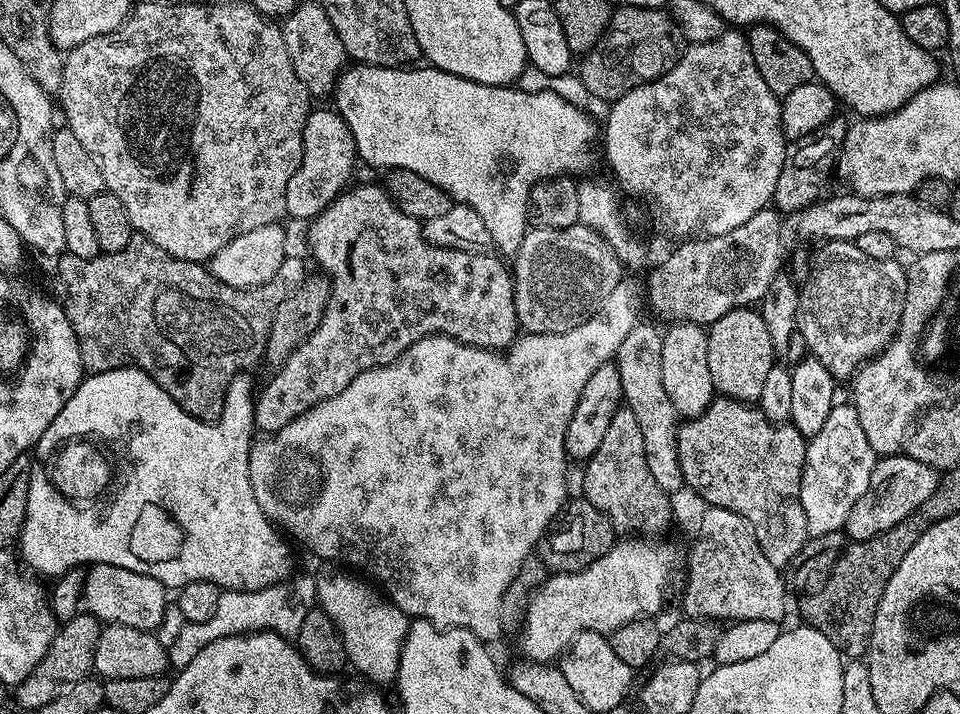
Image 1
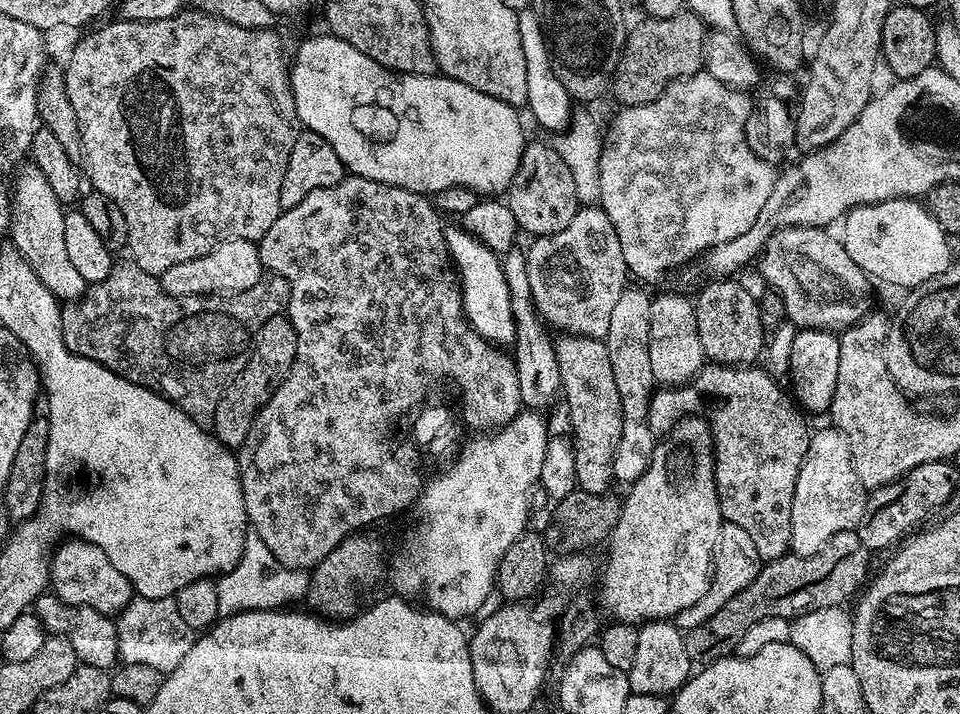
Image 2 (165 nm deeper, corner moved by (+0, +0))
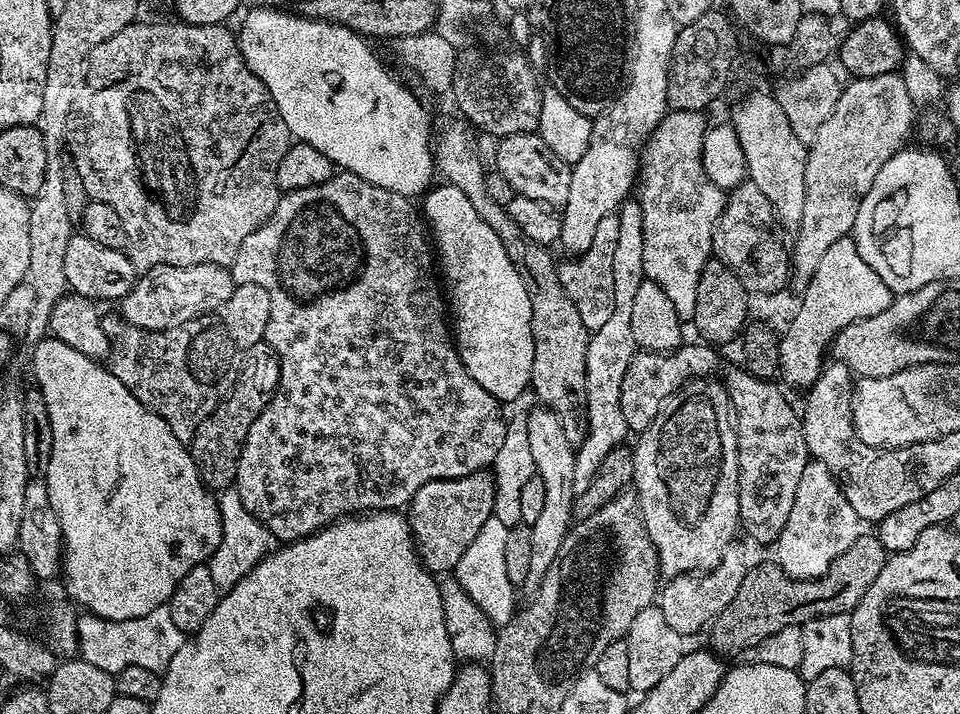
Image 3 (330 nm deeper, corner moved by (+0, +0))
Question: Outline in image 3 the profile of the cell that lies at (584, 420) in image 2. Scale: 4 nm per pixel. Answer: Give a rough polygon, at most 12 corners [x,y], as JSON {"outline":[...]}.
{"outline":[[435,137],[434,168],[502,238],[526,294],[531,391],[579,446],[590,329],[557,261],[486,194],[471,138]]}

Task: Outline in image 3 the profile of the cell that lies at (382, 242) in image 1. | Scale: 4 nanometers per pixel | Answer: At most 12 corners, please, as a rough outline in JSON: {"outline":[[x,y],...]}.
{"outline":[[340,170],[232,259],[277,541],[494,462],[407,196]]}

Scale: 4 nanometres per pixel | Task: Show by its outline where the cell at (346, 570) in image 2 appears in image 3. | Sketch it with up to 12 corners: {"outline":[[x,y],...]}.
{"outline":[[496,478],[426,482],[406,508],[416,552],[455,573],[494,510]]}

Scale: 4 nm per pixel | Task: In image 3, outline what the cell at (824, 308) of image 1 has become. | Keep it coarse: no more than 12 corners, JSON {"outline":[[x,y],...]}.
{"outline":[[751,182],[727,193],[712,256],[749,293],[779,293],[790,252],[756,220],[772,204]]}

